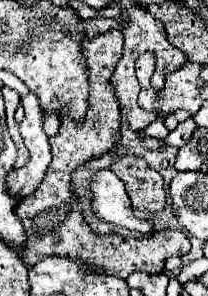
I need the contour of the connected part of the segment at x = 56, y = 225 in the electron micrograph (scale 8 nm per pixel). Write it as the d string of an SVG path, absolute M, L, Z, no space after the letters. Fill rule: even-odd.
M108 30L84 42L84 56L88 56L88 72L92 80L90 92L90 108L88 116L82 126L68 124L62 120L60 132L50 138L52 144L52 162L44 174L42 184L38 190L20 200L16 206L16 216L24 224L26 232L26 246L20 254L24 266L34 266L40 258L56 254L56 256L76 256L80 260L90 260L98 268L112 272L114 276L128 278L134 272L158 274L164 270L164 262L172 256L184 256L190 252L190 238L182 230L162 230L152 234L150 238L124 238L118 234L98 236L94 234L82 220L82 210L78 206L76 196L70 192L70 172L78 166L78 162L88 160L92 156L100 156L102 152L114 148L120 130L120 108L116 104L114 88L112 88L112 74L116 64L124 54L124 38L120 30Z

